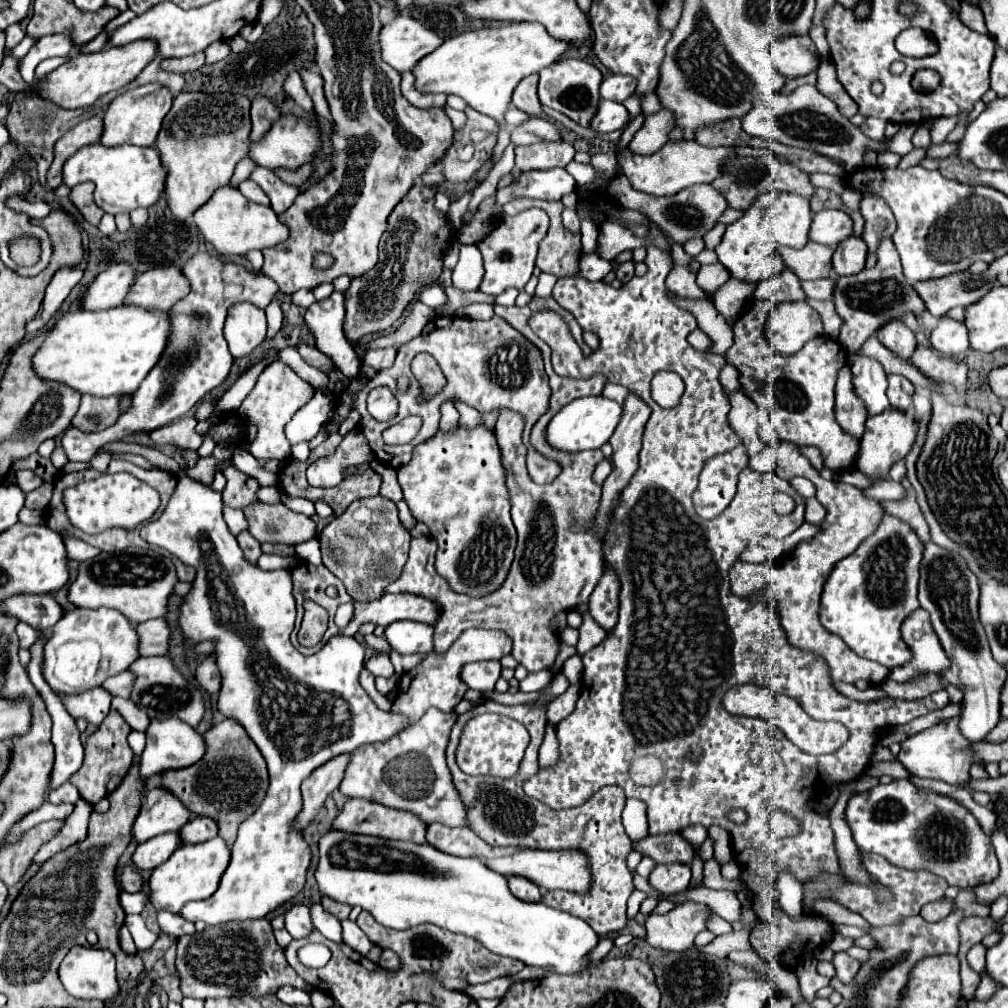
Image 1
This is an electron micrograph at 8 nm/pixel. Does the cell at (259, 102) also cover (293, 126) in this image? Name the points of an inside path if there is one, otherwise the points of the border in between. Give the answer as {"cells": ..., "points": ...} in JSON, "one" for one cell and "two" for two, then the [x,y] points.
{"cells":"two","points":[[251,142],[259,143],[281,116]]}

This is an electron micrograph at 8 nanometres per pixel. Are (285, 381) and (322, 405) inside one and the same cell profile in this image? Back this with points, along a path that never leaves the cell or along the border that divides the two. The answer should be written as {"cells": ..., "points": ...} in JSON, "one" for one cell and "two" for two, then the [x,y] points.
{"cells":"two","points":[[291,446],[285,432],[286,425],[308,401],[313,400],[315,391]]}

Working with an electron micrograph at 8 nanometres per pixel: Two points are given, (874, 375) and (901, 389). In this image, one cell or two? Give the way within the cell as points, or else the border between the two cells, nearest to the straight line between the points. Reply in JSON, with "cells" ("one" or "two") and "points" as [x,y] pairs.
{"cells":"two","points":[[887,375],[889,383],[887,396],[890,400],[891,406]]}

